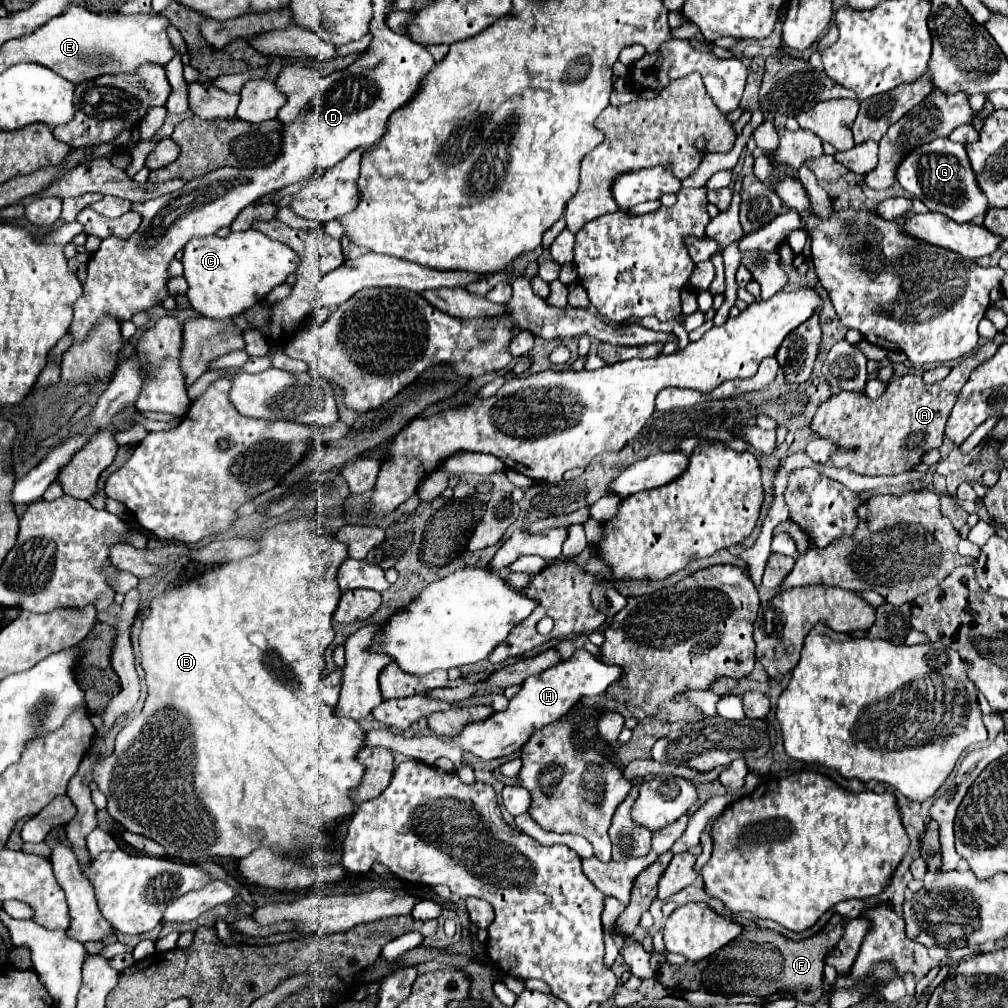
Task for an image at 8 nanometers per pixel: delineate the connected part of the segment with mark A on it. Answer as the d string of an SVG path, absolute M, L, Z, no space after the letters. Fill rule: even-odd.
M995 342L979 346L973 354L955 364L945 380L935 384L925 384L919 374L905 374L893 378L887 392L877 400L855 392L833 394L817 408L809 428L819 438L837 444L837 452L829 458L837 468L849 468L857 474L869 476L903 474L915 468L921 462L923 454L943 444L945 422L959 390L969 380L971 372L989 360L997 348L999 346Z

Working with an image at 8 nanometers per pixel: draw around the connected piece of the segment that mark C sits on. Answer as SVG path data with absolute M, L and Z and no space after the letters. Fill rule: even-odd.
M245 230L231 232L227 238L195 238L187 242L181 262L185 266L183 276L189 282L187 298L193 310L207 318L223 320L233 318L235 314L241 314L261 302L275 286L283 284L285 278L295 272L299 258L289 246L275 242L257 230Z

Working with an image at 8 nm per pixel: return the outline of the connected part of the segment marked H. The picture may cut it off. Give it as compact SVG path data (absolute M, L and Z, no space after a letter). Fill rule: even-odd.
M575 650L571 658L561 660L559 664L543 670L537 676L531 676L523 682L521 690L509 700L509 708L505 712L495 712L491 718L483 722L475 722L471 726L465 726L459 736L453 740L441 740L437 736L413 736L403 738L399 734L389 732L387 728L371 730L367 732L367 746L381 746L389 750L397 750L407 758L421 760L425 764L433 764L437 758L445 756L453 762L461 760L461 752L469 750L471 754L483 758L483 760L495 760L513 754L519 750L535 732L535 726L547 726L551 722L561 720L581 698L591 698L597 694L603 694L603 690L619 678L621 670L617 666L607 666L599 662L591 652L587 650Z

